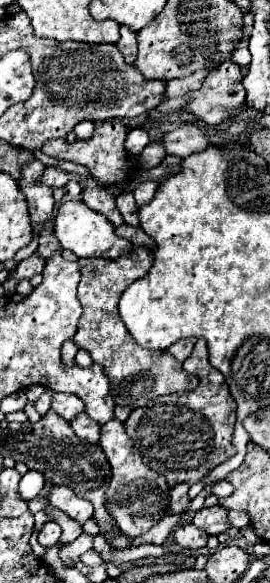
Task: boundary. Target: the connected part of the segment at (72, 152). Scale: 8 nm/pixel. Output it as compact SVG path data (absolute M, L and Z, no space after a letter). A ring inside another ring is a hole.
M111 119L107 123L97 123L95 125L95 133L91 139L77 139L75 143L67 143L65 139L55 139L55 141L47 141L41 151L49 157L55 157L55 159L63 159L63 161L73 161L73 163L79 163L79 165L85 165L91 175L101 181L101 183L107 183L107 185L113 185L113 183L125 183L127 177L131 177L131 169L133 169L133 163L131 159L127 157L125 153L125 147L123 147L123 141L125 141L125 135L127 135L127 127L119 121L119 119Z

